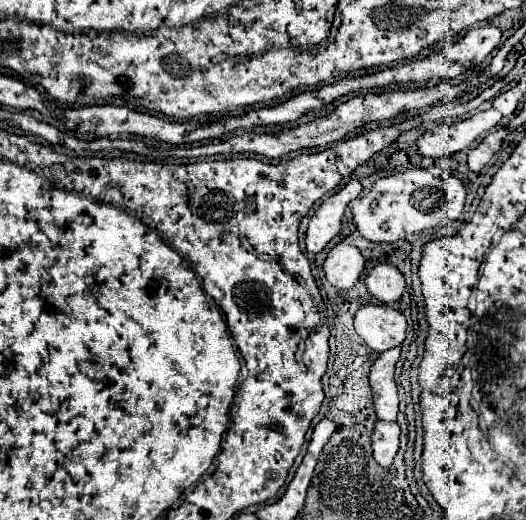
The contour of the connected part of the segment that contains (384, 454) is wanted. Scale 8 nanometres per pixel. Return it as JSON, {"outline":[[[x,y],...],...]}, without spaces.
{"outline":[[[377,421],[371,433],[371,449],[373,457],[381,467],[389,467],[393,463],[393,457],[399,451],[399,425]]]}

